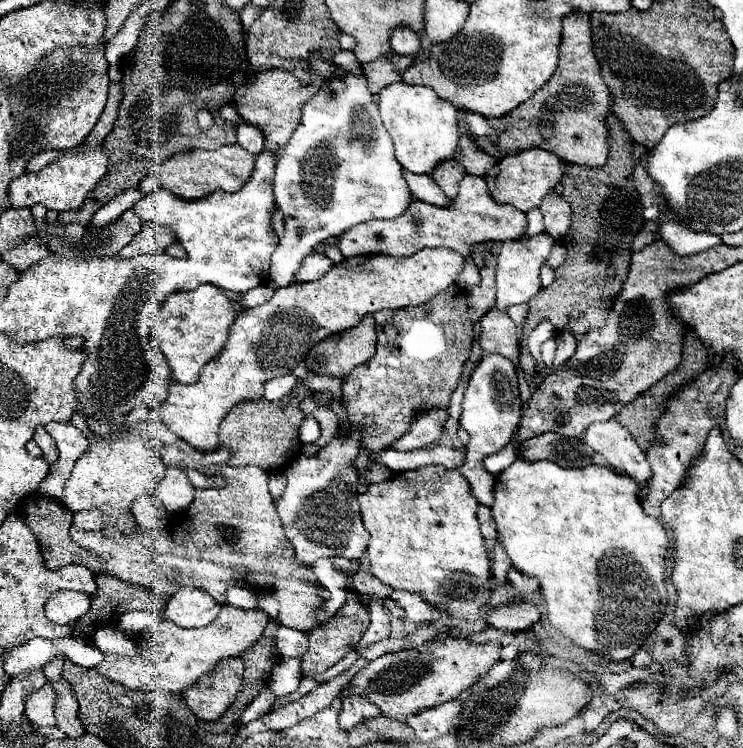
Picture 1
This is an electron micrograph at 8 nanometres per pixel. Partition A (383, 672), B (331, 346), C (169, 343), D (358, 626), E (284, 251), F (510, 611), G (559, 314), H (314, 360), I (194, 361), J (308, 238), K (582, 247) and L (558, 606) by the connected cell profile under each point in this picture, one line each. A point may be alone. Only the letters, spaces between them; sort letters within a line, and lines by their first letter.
A
B H
C I
D
E J
F
G K
L

